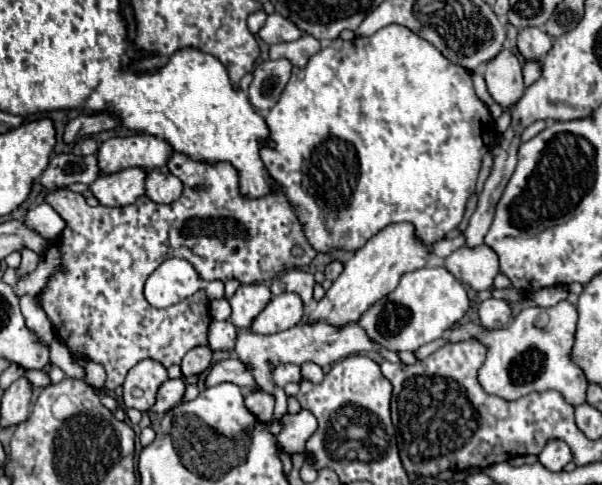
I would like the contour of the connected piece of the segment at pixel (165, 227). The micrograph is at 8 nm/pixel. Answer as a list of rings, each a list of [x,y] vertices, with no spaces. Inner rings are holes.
[[[175,152],[167,164],[169,168],[181,168],[183,194],[171,204],[155,204],[149,198],[137,198],[133,204],[123,208],[109,206],[89,206],[83,194],[75,194],[67,188],[53,190],[45,196],[45,202],[67,222],[57,246],[61,250],[61,272],[49,276],[45,288],[37,296],[37,304],[45,310],[53,324],[55,336],[63,342],[73,356],[93,360],[101,364],[107,372],[105,390],[115,390],[123,384],[125,374],[143,358],[153,358],[165,368],[171,364],[181,364],[181,358],[197,346],[209,346],[209,298],[205,290],[195,292],[191,298],[181,300],[169,308],[153,308],[143,296],[143,284],[147,276],[167,258],[185,256],[203,280],[239,280],[241,284],[269,282],[289,268],[303,268],[315,258],[315,250],[305,240],[303,228],[279,188],[271,188],[269,194],[261,198],[247,198],[239,188],[239,172],[231,162],[199,162],[185,154]],[[293,246],[303,248],[303,256],[293,256]]]

